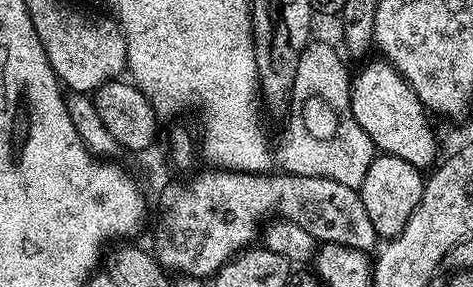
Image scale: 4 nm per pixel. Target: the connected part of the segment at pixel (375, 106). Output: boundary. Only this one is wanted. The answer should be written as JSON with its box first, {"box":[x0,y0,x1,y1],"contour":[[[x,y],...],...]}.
{"box":[350,62,439,169],"contour":[[[377,62],[370,67],[370,75],[374,79],[370,79],[368,72],[362,71],[353,76],[350,84],[350,104],[360,129],[368,133],[381,154],[400,157],[400,161],[408,161],[408,165],[419,169],[433,168],[439,155],[438,139],[430,128],[431,116],[416,97],[416,93],[406,84],[406,78],[398,71],[389,72],[394,84],[381,83],[378,78],[388,71],[388,67],[385,62]]]}

